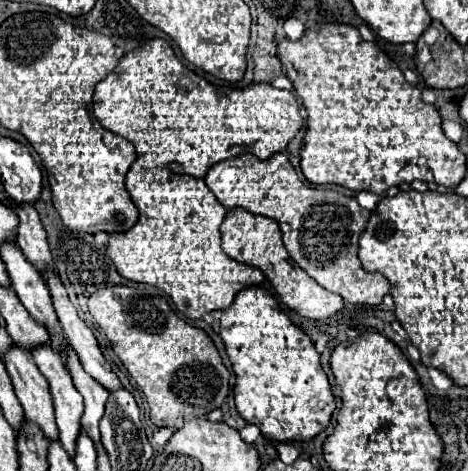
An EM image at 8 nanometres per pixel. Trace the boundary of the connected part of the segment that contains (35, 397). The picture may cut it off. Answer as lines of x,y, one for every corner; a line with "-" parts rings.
15,344
3,354
3,362
5,362
9,378
13,382
15,394
25,410
25,418
29,422
39,424
39,428
43,430
43,434
49,440
57,438
59,432
55,428
51,392
47,388
45,376
35,366
31,352
27,352
27,348
19,348
19,344

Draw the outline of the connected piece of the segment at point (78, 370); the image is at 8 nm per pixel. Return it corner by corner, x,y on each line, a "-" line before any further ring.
63,340
61,344
61,350
67,354
67,368
69,368
69,374
73,378
73,384
75,388
81,392
83,400
85,400
85,412
81,416
81,426
83,430
87,430
87,434
91,436
91,440
97,444
101,440
101,434
99,434
99,420
103,416
103,408
105,408
105,402
107,402
107,390
95,382
81,366
79,362
79,356
75,354
75,350
69,346
67,340

